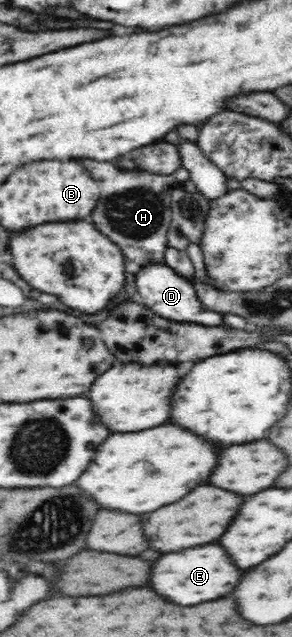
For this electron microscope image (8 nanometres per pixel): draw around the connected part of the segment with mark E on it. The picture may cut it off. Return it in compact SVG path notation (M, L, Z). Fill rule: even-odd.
M205 544L205 546L197 546L197 548L187 548L181 552L163 554L159 560L153 562L149 586L159 596L163 596L175 604L193 606L193 604L201 604L205 600L217 600L217 596L227 596L229 588L233 588L233 584L237 584L237 572L239 572L239 568L235 564L229 564L229 556L225 556L225 552L221 552L221 546Z

